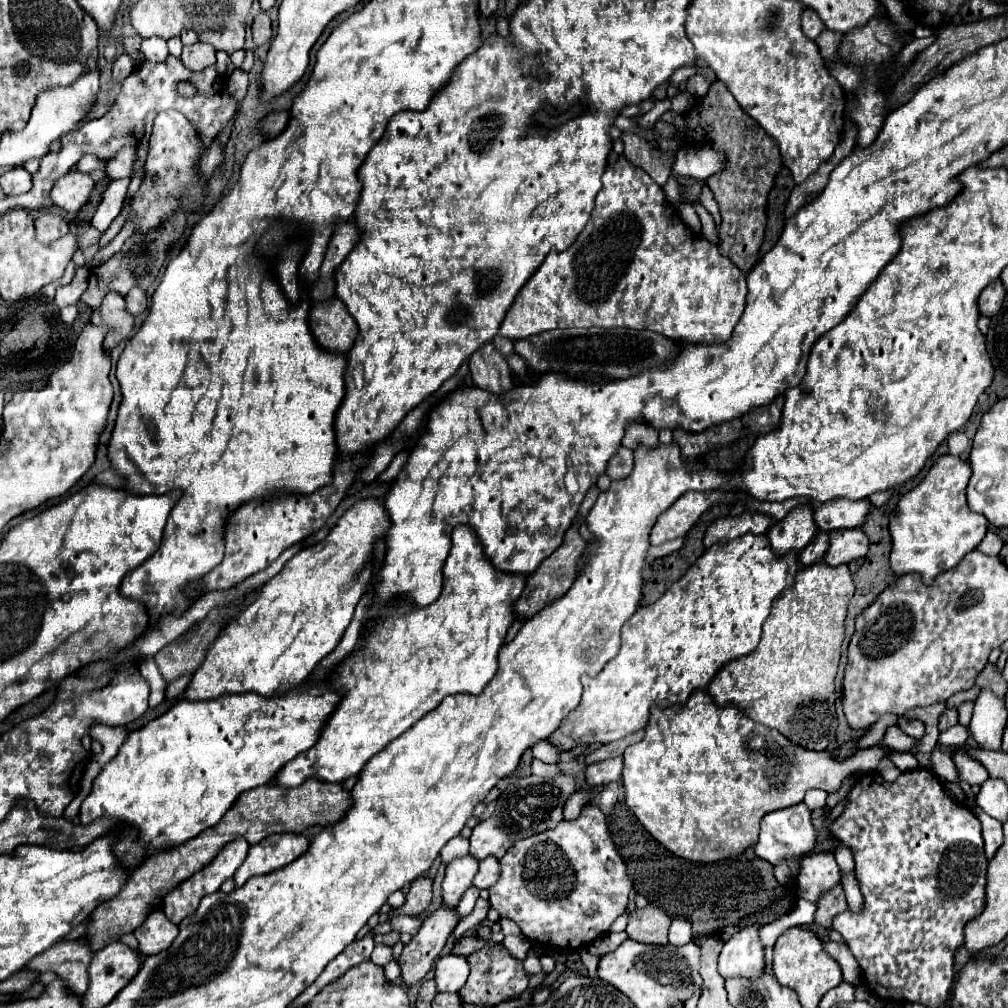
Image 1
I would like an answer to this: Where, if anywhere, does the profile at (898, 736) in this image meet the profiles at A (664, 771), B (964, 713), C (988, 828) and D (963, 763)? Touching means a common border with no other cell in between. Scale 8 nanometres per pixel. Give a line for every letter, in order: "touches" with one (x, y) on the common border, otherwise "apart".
A: touches (886, 747)
B: apart
C: apart
D: apart

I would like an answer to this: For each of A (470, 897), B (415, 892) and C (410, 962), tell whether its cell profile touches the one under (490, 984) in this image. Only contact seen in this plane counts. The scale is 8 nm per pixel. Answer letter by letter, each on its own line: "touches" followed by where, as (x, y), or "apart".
A: apart
B: apart
C: apart

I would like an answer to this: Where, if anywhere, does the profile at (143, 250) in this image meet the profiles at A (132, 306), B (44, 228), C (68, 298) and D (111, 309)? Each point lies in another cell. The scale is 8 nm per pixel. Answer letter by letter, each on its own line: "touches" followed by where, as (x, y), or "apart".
A: touches (132, 287)
B: apart
C: touches (86, 287)
D: touches (105, 296)

